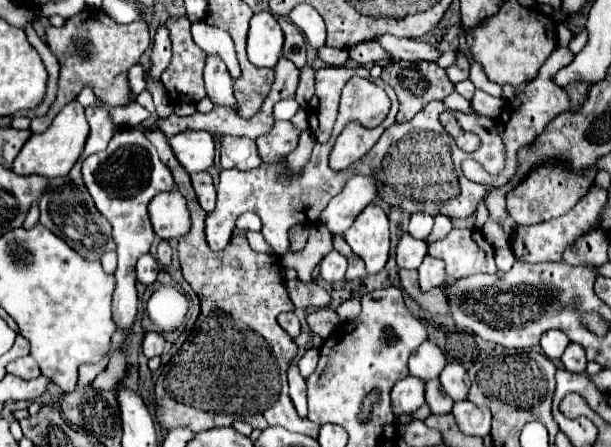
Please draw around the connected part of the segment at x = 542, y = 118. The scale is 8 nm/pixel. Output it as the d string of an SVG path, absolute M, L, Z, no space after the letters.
M557 47L549 59L543 63L539 75L529 81L525 87L521 87L517 91L517 97L505 105L503 113L495 119L495 127L497 127L497 133L499 137L503 139L503 145L505 145L505 169L499 173L499 175L491 175L483 169L483 165L475 159L465 159L461 163L461 171L467 175L469 181L473 183L481 183L481 185L505 185L515 169L517 169L517 149L523 147L523 145L529 145L535 141L535 137L545 129L545 125L559 113L565 113L567 111L567 95L565 95L565 89L563 87L557 87L555 83L551 83L551 77L565 65L569 65L573 61L573 53L567 49L567 47Z

